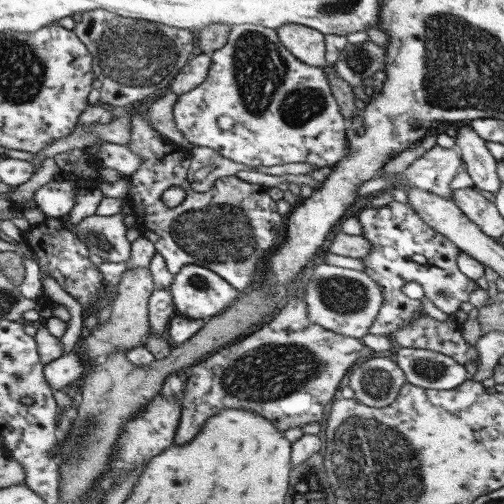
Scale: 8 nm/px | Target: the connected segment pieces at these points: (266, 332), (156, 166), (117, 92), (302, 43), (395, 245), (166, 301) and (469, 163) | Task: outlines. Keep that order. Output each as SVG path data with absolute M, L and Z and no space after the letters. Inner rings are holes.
M291 297L282 304L268 323L255 332L193 364L184 388L184 412L174 445L191 444L193 438L201 432L205 420L225 408L256 412L272 420L281 432L310 422L319 422L323 418L325 404L331 402L335 388L339 388L339 382L347 374L347 370L354 366L357 360L367 359L371 354L372 350L367 348L361 339L343 336L309 322L303 299Z
M145 111L135 112L130 116L130 144L128 148L142 158L142 165L135 174L130 175L132 187L128 194L132 214L136 218L136 227L140 235L153 243L155 250L165 257L168 269L176 275L186 264L203 265L224 277L235 288L245 290L257 278L262 270L263 258L287 242L287 215L277 212L277 202L268 193L268 188L259 184L245 182L237 176L223 177L217 180L209 192L199 193L188 184L188 172L192 166L190 156L184 154L185 148L163 135L154 127L150 116ZM172 186L185 189L185 200L171 208L165 200L165 194Z
M105 9L87 11L74 29L94 56L94 72L102 83L100 101L113 107L171 93L171 82L198 53L198 34L142 19L129 19Z
M287 24L276 30L281 43L299 60L315 67L323 67L326 62L324 34L301 24Z
M393 200L378 208L368 206L356 218L361 224L360 236L371 243L368 255L360 259L362 271L379 287L383 302L366 334L391 338L396 330L424 313L420 299L409 299L401 291L401 286L407 282L419 284L423 298L447 315L459 310L459 306L469 300L469 294L476 288L474 281L457 268L456 258L460 250L429 228L409 205Z
M161 287L153 291L149 310L150 326L151 330L156 334L155 338L171 342L168 336L168 328L171 319L177 314L172 292L167 287Z
M464 125L456 130L454 147L465 164L473 186L494 195L500 180L496 175L496 161L485 147L485 142L469 125Z

